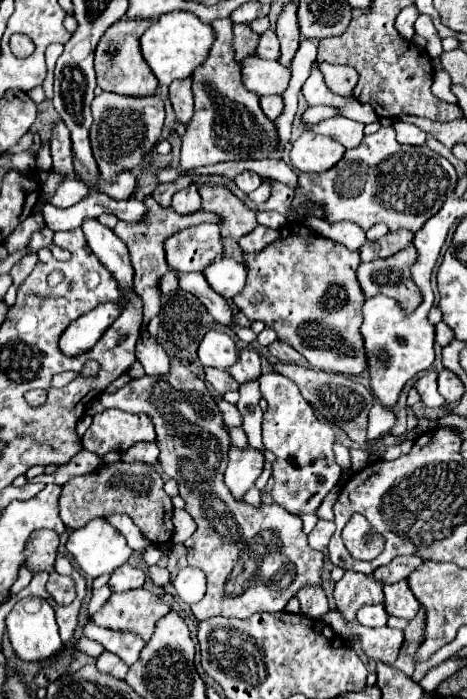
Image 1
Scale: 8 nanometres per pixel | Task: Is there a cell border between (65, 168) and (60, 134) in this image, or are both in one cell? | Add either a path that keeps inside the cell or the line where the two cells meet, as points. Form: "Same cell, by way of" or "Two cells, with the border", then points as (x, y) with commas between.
Same cell, by way of (57, 162), (64, 148)

